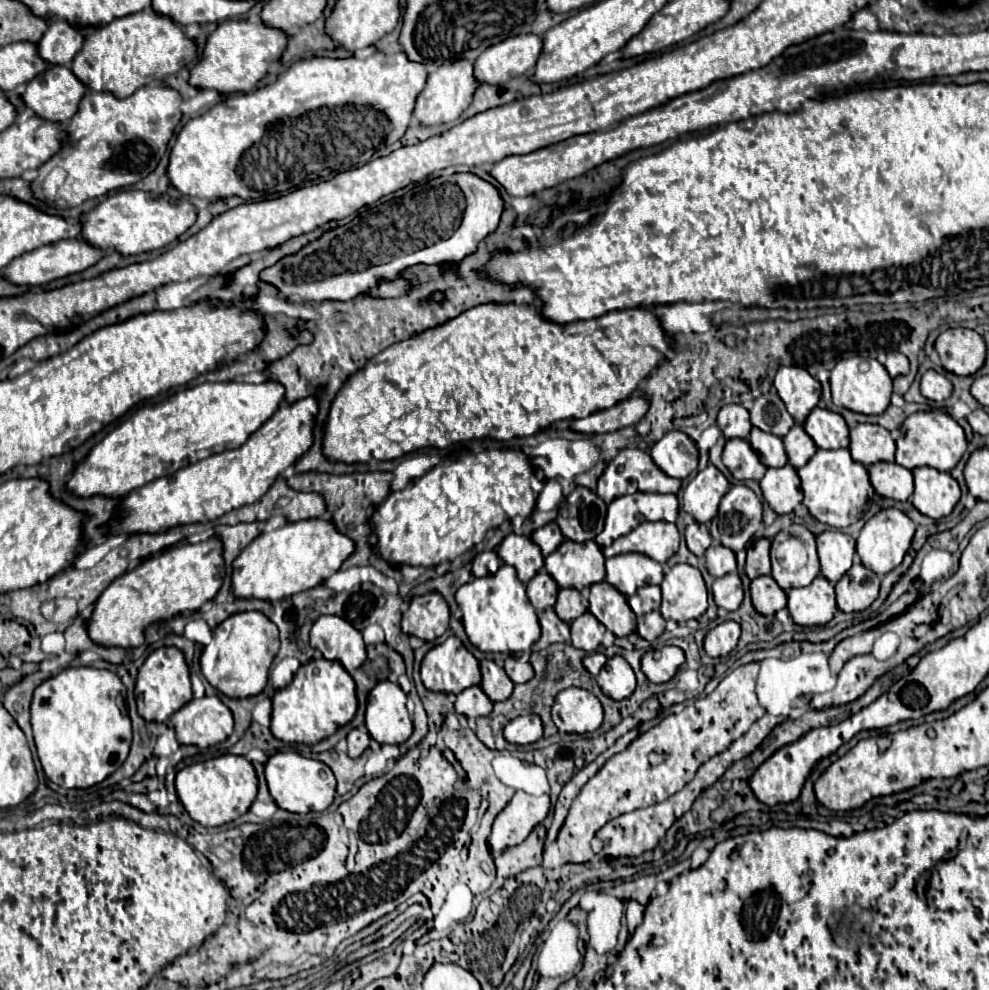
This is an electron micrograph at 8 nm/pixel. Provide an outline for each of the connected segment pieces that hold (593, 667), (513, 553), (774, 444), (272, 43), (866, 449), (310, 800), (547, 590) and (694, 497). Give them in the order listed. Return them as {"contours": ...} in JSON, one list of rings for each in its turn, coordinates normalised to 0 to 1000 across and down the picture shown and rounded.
{"contours":[[[[595,660],[595,662],[590,664],[590,674],[593,674],[599,682],[605,682],[607,676],[611,674],[611,670],[613,670],[613,662],[609,662],[609,660]]],[[[512,540],[504,553],[504,561],[512,571],[518,571],[522,575],[528,589],[534,589],[550,573],[548,557],[532,540]]],[[[760,433],[756,447],[764,456],[764,460],[768,462],[770,470],[793,472],[797,468],[793,447],[789,441],[783,441],[781,437],[770,437],[768,433]]],[[[263,15],[244,18],[249,21],[226,21],[208,39],[202,62],[194,68],[190,86],[198,90],[218,90],[220,94],[251,94],[269,76],[273,64],[281,62],[289,35],[281,29],[271,29],[265,25]]],[[[872,427],[859,433],[859,452],[857,454],[863,466],[878,472],[890,466],[904,466],[906,449],[898,433],[890,429],[882,429],[882,427]]],[[[291,759],[291,761],[277,761],[269,771],[269,789],[273,803],[277,805],[279,813],[283,817],[289,817],[293,821],[313,821],[313,819],[328,819],[338,809],[338,781],[334,781],[334,775],[320,769],[309,767],[303,761]]],[[[546,577],[534,591],[532,591],[532,599],[536,609],[544,615],[550,617],[552,613],[558,613],[562,609],[562,601],[564,601],[564,591],[562,587],[552,579]]],[[[716,470],[692,494],[690,514],[698,518],[706,528],[716,528],[724,522],[726,508],[736,498],[736,494],[736,484],[722,470]]]]}

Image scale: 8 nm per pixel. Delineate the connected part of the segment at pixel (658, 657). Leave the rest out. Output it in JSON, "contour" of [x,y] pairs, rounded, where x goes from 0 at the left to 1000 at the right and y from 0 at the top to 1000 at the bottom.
{"contour":[[[671,652],[667,656],[657,656],[649,664],[649,680],[659,690],[675,690],[688,672],[692,670],[692,658],[688,654]]]}

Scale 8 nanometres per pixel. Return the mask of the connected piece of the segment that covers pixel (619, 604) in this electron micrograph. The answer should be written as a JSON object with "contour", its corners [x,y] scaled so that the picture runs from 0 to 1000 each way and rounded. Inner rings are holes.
{"contour":[[[613,587],[597,593],[595,617],[623,643],[633,643],[643,637],[643,621],[633,603]]]}

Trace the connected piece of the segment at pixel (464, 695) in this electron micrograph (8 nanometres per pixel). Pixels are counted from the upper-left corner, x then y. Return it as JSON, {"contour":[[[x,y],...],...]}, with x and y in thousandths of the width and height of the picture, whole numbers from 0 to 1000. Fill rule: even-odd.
{"contour":[[[479,692],[479,694],[469,696],[461,704],[461,718],[471,722],[471,724],[481,726],[481,724],[497,720],[497,708],[491,704],[491,700],[487,698],[485,692]]]}

